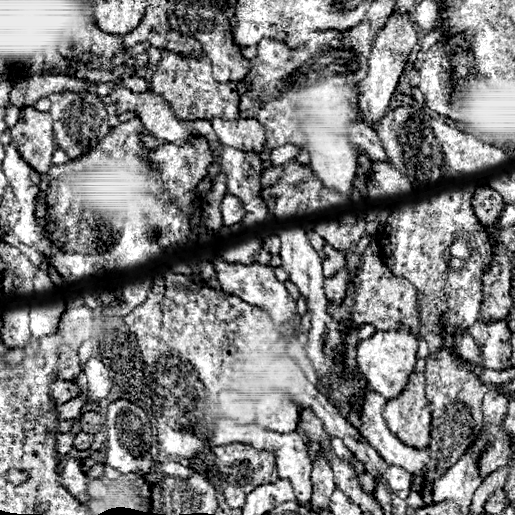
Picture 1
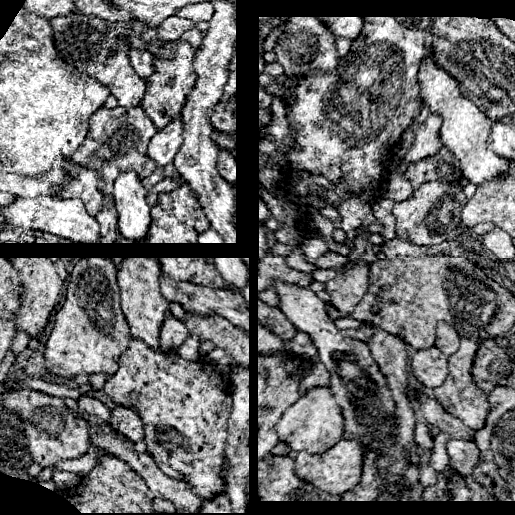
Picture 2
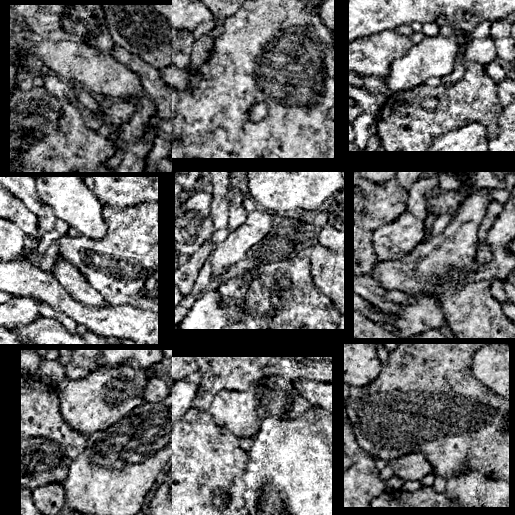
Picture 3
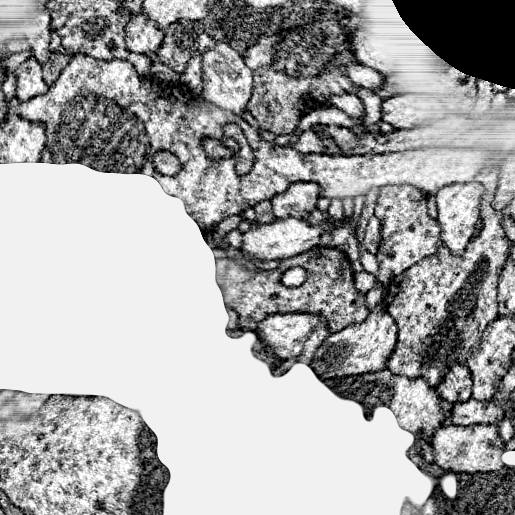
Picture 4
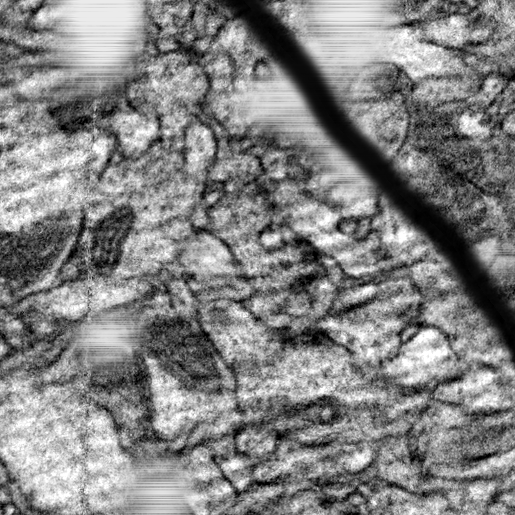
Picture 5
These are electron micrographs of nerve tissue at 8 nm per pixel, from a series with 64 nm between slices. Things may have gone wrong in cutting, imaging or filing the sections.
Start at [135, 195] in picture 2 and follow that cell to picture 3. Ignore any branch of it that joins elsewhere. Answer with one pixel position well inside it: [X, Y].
[467, 144]

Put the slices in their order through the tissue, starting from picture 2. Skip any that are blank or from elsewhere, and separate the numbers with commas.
2, 1, 5, 4, 3

